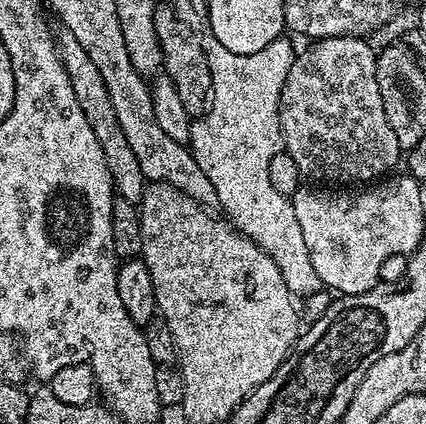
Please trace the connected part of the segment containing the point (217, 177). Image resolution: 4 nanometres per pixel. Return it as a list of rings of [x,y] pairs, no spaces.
[[[213,34],[208,35],[203,44],[209,70],[212,71],[212,102],[206,115],[192,119],[189,147],[193,158],[197,166],[201,166],[205,178],[213,182],[213,190],[217,190],[219,199],[218,207],[228,212],[226,215],[230,223],[257,242],[273,258],[273,262],[277,262],[281,278],[285,278],[285,286],[291,291],[292,297],[304,298],[316,294],[323,288],[323,283],[321,278],[317,278],[317,270],[313,270],[313,261],[309,259],[309,250],[305,247],[305,234],[301,234],[301,226],[290,199],[286,195],[282,196],[278,186],[271,181],[271,163],[278,152],[284,151],[279,103],[297,48],[287,38],[280,38],[260,52],[230,52]]]

